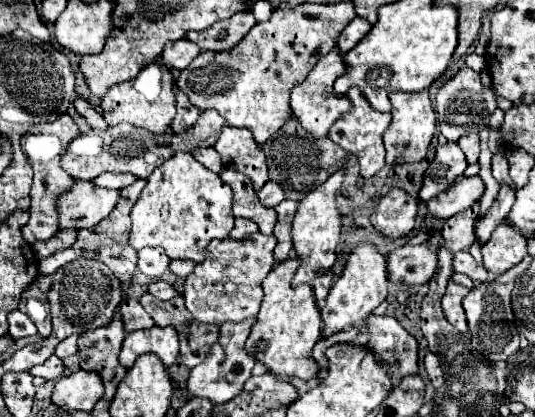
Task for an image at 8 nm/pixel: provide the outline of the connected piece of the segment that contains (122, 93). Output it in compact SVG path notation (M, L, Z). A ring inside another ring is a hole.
M155 62L150 63L138 73L138 77L110 87L108 93L102 97L100 113L108 125L118 125L124 121L124 123L130 123L134 127L152 131L156 135L168 133L172 119L176 115L172 83L174 83L174 79L164 65Z

